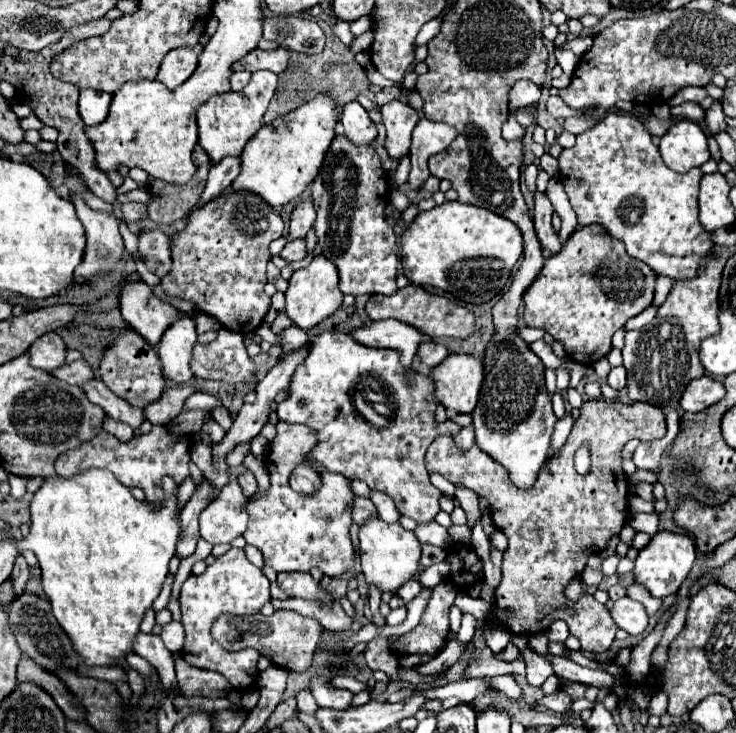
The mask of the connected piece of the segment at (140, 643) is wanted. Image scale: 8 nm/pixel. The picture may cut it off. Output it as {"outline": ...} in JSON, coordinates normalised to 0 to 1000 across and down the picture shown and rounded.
{"outline":[[[190,862],[185,868],[185,876],[182,876],[182,889],[188,895],[198,898],[215,914],[217,930],[220,930],[226,947],[242,947],[242,925],[239,925],[239,914],[236,914],[236,895],[223,881],[217,868]]]}

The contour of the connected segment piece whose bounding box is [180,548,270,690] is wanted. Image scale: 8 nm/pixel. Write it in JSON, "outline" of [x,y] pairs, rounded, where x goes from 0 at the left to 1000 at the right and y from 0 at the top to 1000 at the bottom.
{"outline":[[[313,748],[304,759],[293,761],[277,783],[258,786],[247,797],[245,808],[245,827],[247,827],[247,854],[253,862],[253,876],[247,884],[247,898],[266,911],[274,914],[291,914],[302,920],[318,941],[337,941],[348,936],[353,914],[351,900],[353,889],[345,884],[334,884],[326,889],[307,889],[288,868],[285,857],[302,838],[318,838],[318,840],[342,840],[356,832],[361,821],[367,821],[367,794],[356,783],[353,775],[348,775],[326,748]]]}

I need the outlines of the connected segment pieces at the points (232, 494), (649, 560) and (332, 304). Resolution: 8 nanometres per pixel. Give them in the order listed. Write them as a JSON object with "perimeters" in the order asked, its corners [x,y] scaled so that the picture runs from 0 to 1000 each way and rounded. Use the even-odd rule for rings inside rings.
{"perimeters":[[[[310,641],[313,658],[302,666],[299,677],[283,688],[272,701],[272,729],[277,737],[291,742],[310,742],[321,731],[329,731],[337,715],[334,677],[329,674],[321,647],[326,641]]],[[[897,723],[886,731],[880,745],[875,745],[864,761],[861,772],[861,789],[867,797],[875,797],[886,813],[891,816],[905,816],[910,810],[918,810],[927,794],[932,791],[935,780],[940,778],[946,764],[946,745],[935,729],[927,726],[910,726],[910,723]]],[[[432,347],[418,366],[402,368],[394,379],[394,390],[389,396],[389,428],[399,437],[399,442],[410,450],[418,450],[454,428],[465,417],[465,398],[459,393],[459,371],[451,355],[440,352],[440,347]]]]}

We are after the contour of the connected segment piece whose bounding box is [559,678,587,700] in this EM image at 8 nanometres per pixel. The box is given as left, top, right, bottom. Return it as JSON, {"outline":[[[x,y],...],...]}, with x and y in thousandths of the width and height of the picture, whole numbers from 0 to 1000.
{"outline":[[[760,925],[764,933],[764,941],[766,941],[777,955],[783,955],[795,950],[796,935],[791,935],[787,932],[774,930],[766,925]]]}

